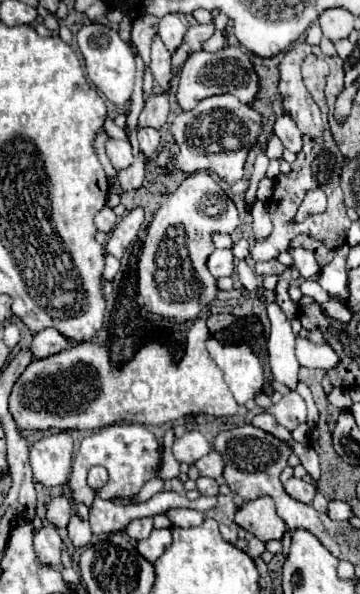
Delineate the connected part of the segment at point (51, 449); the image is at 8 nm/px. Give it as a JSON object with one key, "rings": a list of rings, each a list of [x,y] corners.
{"rings":[[[70,432],[52,434],[32,444],[30,466],[34,480],[44,486],[60,486],[68,480],[74,442]]]}

